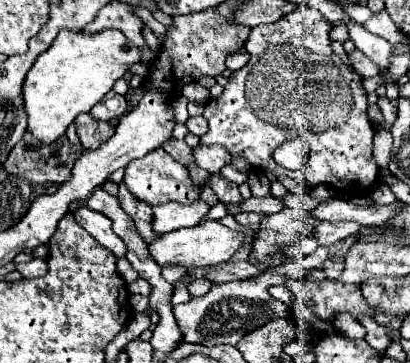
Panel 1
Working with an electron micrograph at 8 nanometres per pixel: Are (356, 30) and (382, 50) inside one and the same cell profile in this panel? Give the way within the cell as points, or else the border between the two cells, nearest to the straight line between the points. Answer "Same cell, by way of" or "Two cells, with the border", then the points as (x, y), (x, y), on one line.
Same cell, by way of (370, 40)

